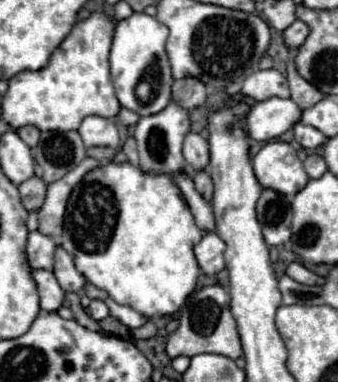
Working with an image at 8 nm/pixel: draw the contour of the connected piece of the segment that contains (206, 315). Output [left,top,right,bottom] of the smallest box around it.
[166,284,242,360]

